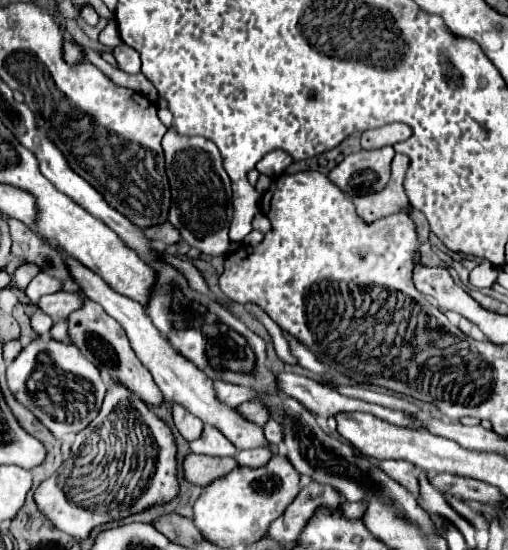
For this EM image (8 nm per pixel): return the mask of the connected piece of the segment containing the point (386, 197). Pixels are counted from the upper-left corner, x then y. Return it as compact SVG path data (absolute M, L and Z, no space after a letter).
M395 155L393 165L391 165L391 179L389 185L373 195L363 195L363 197L353 197L353 203L357 207L357 213L363 221L373 223L381 217L389 217L395 213L401 213L401 209L409 207L405 189L403 189L403 179L409 167L409 157L407 155Z

